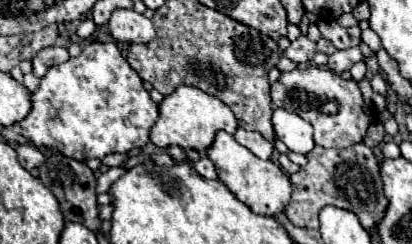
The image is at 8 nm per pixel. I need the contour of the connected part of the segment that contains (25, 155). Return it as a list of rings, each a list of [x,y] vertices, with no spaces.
[[[32,144],[18,146],[18,148],[16,148],[16,152],[18,152],[18,160],[22,162],[22,166],[24,166],[26,170],[38,168],[38,166],[44,162],[44,156],[42,156],[42,152],[40,152],[36,146],[32,146]]]

